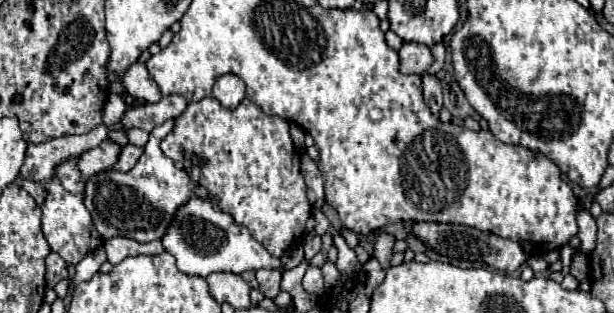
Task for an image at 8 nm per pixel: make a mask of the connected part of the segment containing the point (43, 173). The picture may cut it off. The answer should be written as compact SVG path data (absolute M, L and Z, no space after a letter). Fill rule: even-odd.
M100 122L94 130L82 136L60 136L38 146L30 144L20 176L34 182L50 180L54 176L54 164L60 164L70 156L80 156L96 148L104 140L110 140L110 128L104 122Z

